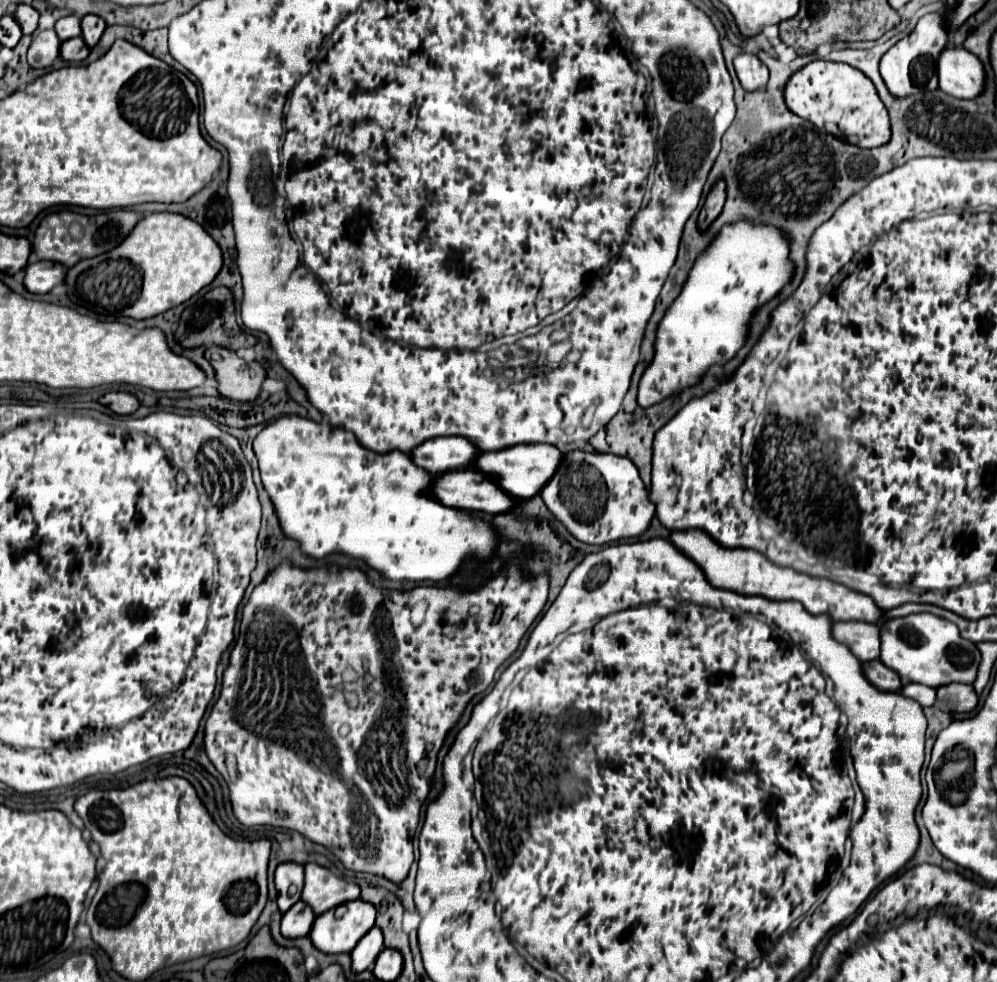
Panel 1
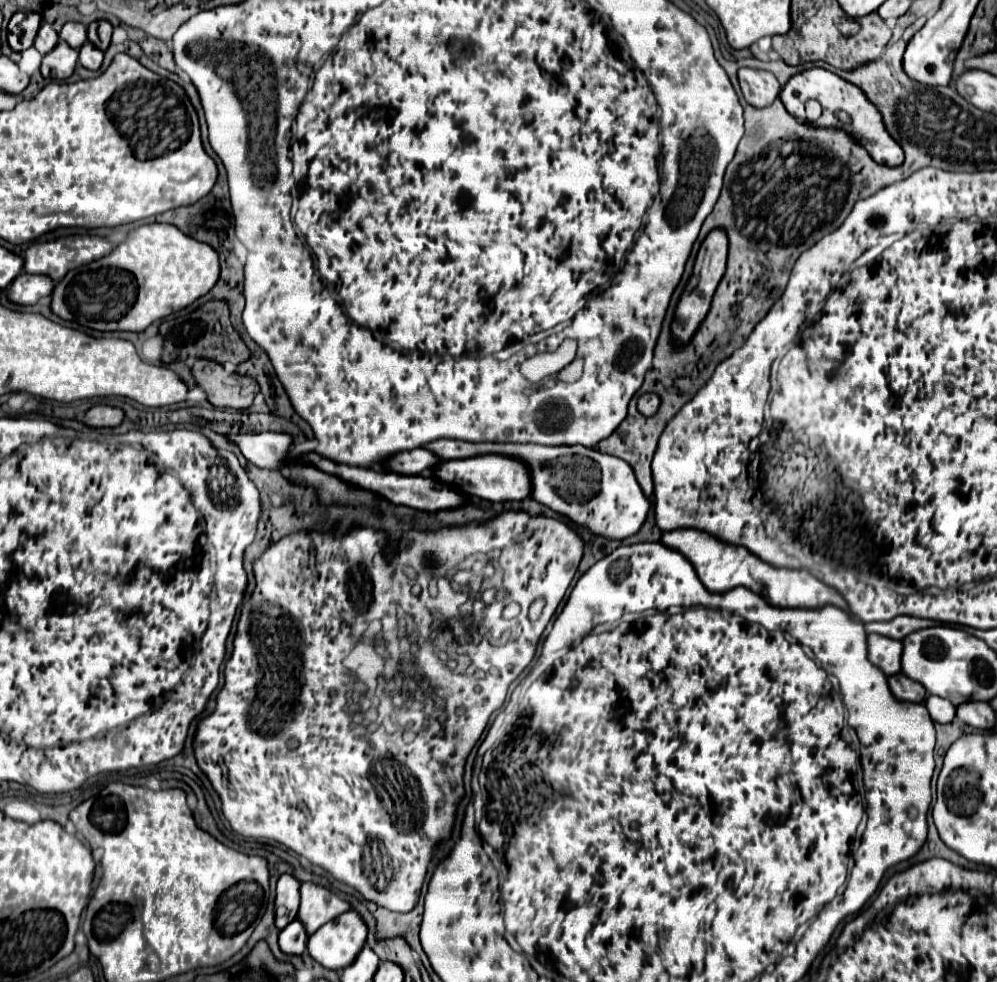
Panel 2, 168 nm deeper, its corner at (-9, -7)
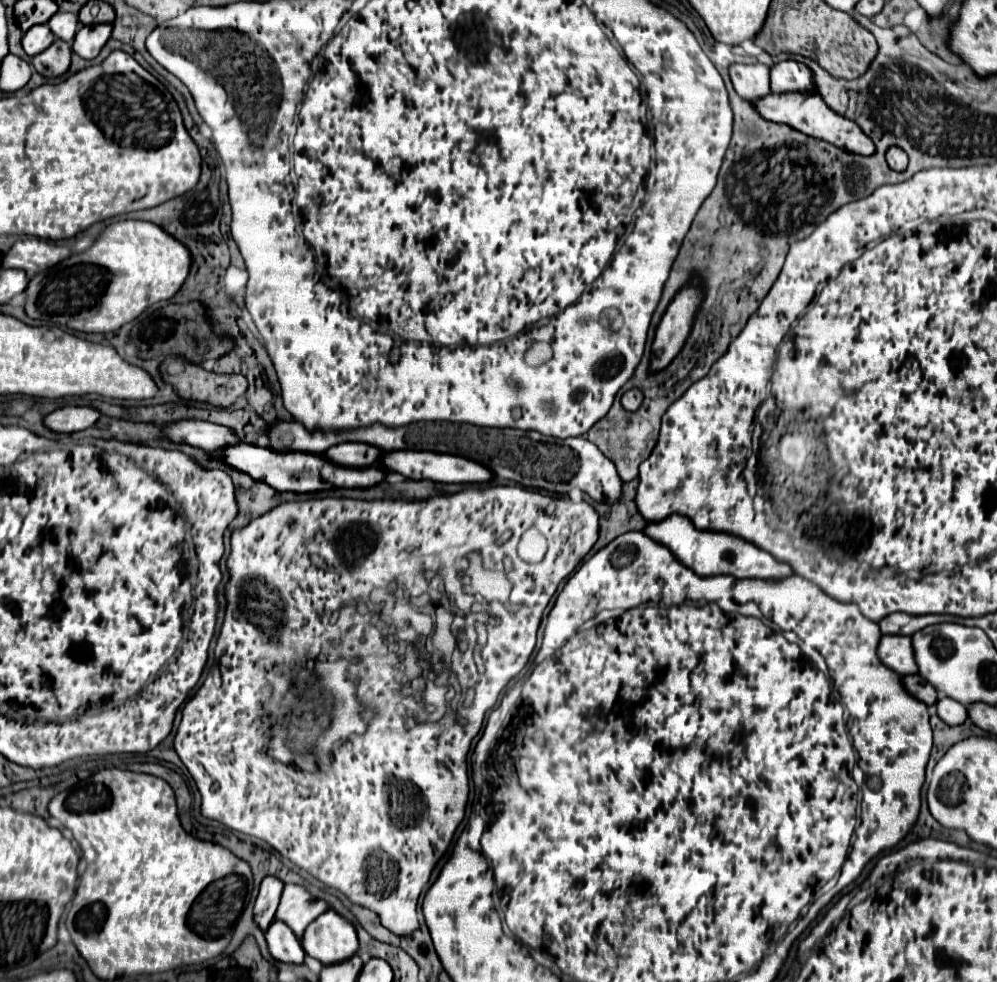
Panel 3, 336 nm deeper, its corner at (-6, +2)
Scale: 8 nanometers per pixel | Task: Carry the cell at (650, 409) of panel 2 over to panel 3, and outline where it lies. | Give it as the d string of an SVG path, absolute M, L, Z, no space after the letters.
M632 388L632 390L628 390L628 392L622 396L622 406L624 406L626 410L630 410L630 412L638 410L640 404L642 404L642 392L640 392L638 388Z

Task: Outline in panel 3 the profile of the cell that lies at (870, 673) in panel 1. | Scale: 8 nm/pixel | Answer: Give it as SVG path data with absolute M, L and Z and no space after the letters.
M908 674L902 678L902 684L904 688L918 700L922 700L924 704L932 706L936 700L938 700L938 692L934 690L934 686L930 686L922 676L918 674Z

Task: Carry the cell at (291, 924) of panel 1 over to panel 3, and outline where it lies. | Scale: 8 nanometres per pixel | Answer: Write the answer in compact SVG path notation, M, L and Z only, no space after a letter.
M274 920L272 926L266 930L266 942L270 948L270 954L276 960L282 962L292 962L292 964L302 964L304 962L304 948L298 940L298 936L292 934L292 930L284 924Z

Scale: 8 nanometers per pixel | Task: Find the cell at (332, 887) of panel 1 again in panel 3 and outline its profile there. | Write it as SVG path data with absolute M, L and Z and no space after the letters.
M286 884L278 912L276 912L276 920L286 922L294 930L294 934L300 938L306 926L328 908L330 904L326 900L320 900L320 898L314 900L314 896L304 886Z

